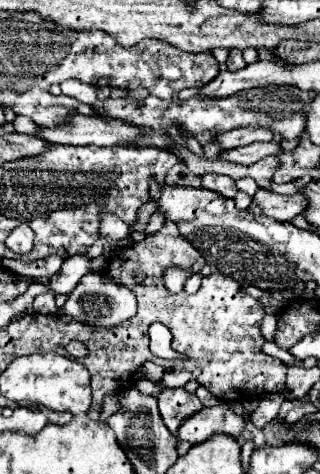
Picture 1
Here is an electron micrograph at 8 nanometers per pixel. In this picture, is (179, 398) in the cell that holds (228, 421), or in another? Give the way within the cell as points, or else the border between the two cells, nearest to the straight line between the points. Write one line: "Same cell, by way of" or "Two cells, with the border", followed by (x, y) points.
Two cells, with the border (177, 435), (177, 429), (181, 426), (181, 421), (184, 421), (188, 416), (198, 412), (203, 407)

